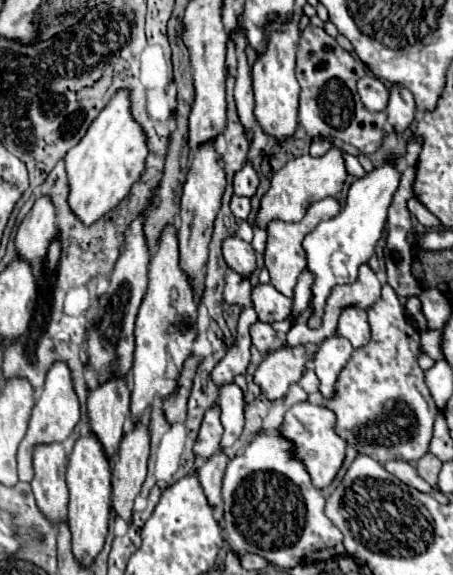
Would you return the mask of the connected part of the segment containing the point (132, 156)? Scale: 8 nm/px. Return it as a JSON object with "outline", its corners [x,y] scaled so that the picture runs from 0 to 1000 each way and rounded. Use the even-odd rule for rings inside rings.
{"outline":[[[260,157],[199,216],[190,237],[141,271],[155,323],[150,351],[163,372],[185,379],[185,390],[199,393],[252,358],[260,358],[260,351],[283,341],[291,320],[309,310],[322,271],[322,230],[291,202],[287,163],[283,157]]]}

